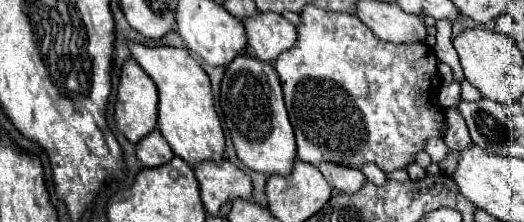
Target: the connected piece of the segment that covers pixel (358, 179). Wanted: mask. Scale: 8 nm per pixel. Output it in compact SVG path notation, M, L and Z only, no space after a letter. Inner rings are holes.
M320 164L318 168L326 182L338 192L358 192L366 182L366 176L356 168L346 168L340 164Z

